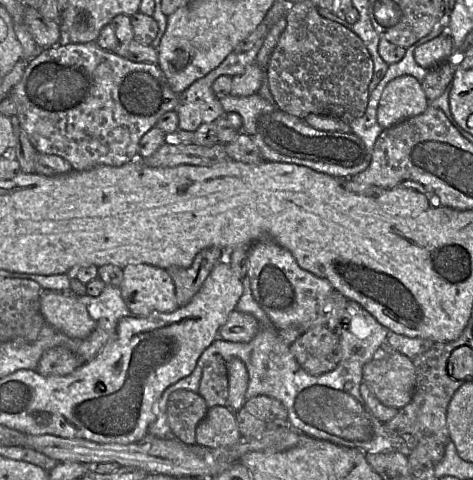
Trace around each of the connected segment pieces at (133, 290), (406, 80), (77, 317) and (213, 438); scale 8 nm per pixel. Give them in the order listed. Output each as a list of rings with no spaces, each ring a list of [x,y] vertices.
[[[131,264],[122,271],[119,289],[131,315],[146,318],[152,312],[171,313],[179,307],[174,283],[166,269]]]
[[[402,75],[384,88],[377,108],[377,122],[387,129],[423,113],[429,106],[421,82],[411,75]]]
[[[42,290],[40,312],[47,325],[72,338],[84,339],[96,327],[86,307],[71,293]]]
[[[229,407],[209,408],[196,428],[196,444],[207,448],[231,446],[240,437],[236,414]]]

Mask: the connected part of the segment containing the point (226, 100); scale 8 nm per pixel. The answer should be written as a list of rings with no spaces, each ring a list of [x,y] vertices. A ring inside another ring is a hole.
[[[257,93],[244,97],[233,97],[228,95],[221,98],[220,102],[225,114],[236,112],[241,116],[241,132],[249,136],[257,132],[257,123],[260,116],[271,113],[277,109],[275,103],[271,103]]]

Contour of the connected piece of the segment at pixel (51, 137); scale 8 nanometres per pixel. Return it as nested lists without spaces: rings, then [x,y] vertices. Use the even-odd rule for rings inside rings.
[[[61,42],[56,46],[41,50],[37,56],[27,61],[20,82],[11,89],[9,96],[17,106],[17,115],[14,118],[15,123],[24,130],[37,153],[59,156],[70,163],[73,171],[85,171],[99,165],[120,167],[137,159],[139,157],[138,145],[141,137],[156,126],[157,121],[164,113],[174,111],[179,103],[179,95],[173,92],[157,64],[133,62],[111,51],[102,49],[96,42]]]

